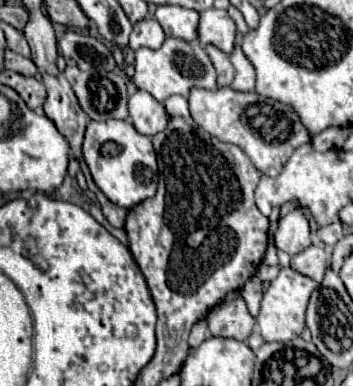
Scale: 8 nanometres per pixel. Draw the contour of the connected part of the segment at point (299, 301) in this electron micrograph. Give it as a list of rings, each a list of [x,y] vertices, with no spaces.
[[[291,267],[281,269],[277,279],[271,281],[271,287],[265,291],[263,301],[261,301],[261,313],[257,317],[257,325],[259,325],[263,339],[285,343],[289,339],[299,337],[305,329],[305,309],[307,309],[307,303],[309,303],[309,295],[317,287],[319,285],[313,279],[293,271]]]

